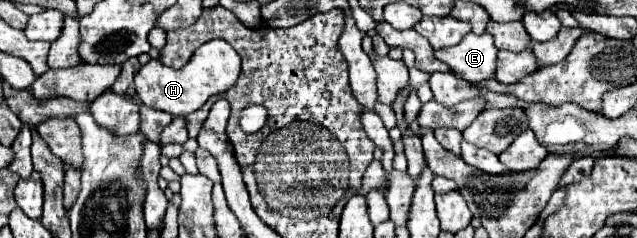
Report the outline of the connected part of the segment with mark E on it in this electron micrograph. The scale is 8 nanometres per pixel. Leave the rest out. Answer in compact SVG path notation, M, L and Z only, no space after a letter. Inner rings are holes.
M467 33L457 45L435 51L435 57L451 67L457 77L469 83L491 79L497 67L497 47L489 33Z

